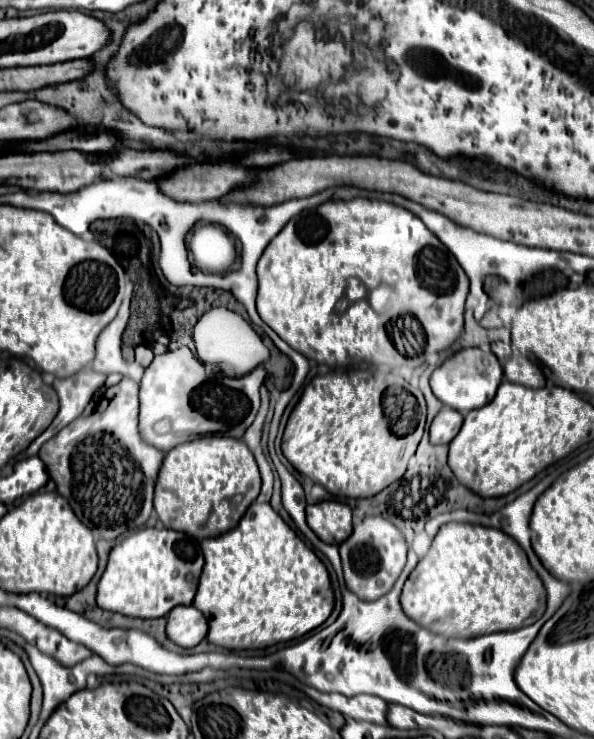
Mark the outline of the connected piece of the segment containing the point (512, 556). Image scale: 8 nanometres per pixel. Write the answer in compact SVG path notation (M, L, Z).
M463 522L441 526L401 594L403 612L411 620L451 638L475 638L529 626L543 616L545 602L541 578L511 536L497 528Z

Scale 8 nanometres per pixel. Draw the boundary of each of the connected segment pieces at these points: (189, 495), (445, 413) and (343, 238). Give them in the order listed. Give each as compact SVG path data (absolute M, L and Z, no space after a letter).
M205 436L193 442L179 444L171 452L167 452L156 480L153 505L165 528L181 530L193 538L213 538L233 530L239 524L245 510L259 496L259 488L259 468L243 440L227 436Z
M441 408L441 412L435 416L431 424L431 442L433 444L449 444L457 432L461 430L463 414L453 408Z
M355 198L349 202L325 202L315 210L301 212L265 248L257 264L257 276L257 312L263 322L293 350L319 364L349 366L353 362L369 362L393 366L397 348L385 336L385 324L393 316L417 316L427 334L427 342L435 342L435 352L449 348L463 332L469 278L455 256L413 212L391 202Z

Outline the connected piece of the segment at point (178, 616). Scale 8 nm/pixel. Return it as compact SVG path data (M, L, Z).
M177 606L167 616L167 638L181 646L193 648L207 636L207 620L195 606Z

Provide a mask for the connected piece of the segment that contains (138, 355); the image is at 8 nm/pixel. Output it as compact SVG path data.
M141 344L141 346L137 346L137 348L135 348L135 360L137 360L143 368L147 368L147 366L151 364L153 356L155 356L155 354L151 352L151 348L149 348L149 346L143 346L143 344Z

